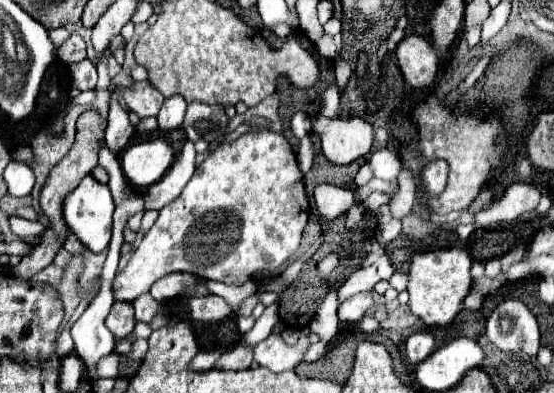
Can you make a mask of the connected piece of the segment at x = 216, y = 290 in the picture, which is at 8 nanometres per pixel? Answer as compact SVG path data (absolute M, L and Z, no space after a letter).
M207 280L207 288L211 294L215 296L221 296L223 300L227 300L227 304L231 304L233 312L239 314L241 310L241 304L245 298L253 296L257 292L257 284L253 280L241 284L241 286L233 286L233 284L223 284L223 282L211 282Z

